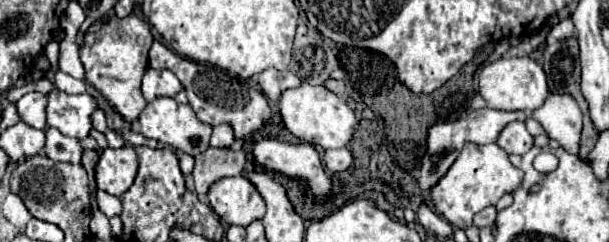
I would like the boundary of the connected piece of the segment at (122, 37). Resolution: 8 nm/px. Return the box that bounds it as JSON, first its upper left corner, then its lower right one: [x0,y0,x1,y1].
[79,16,153,122]

